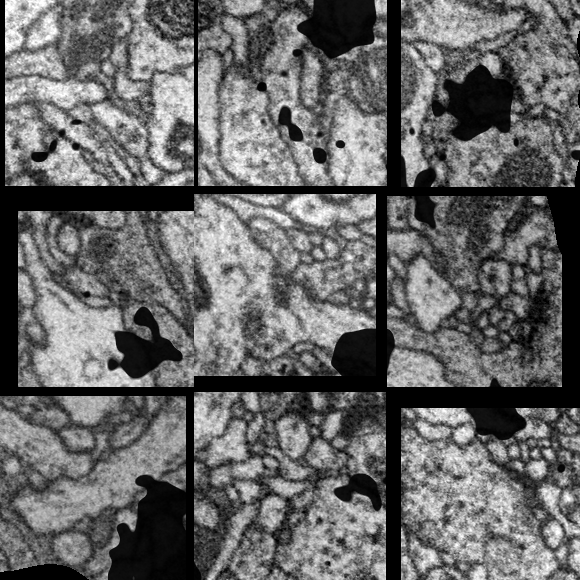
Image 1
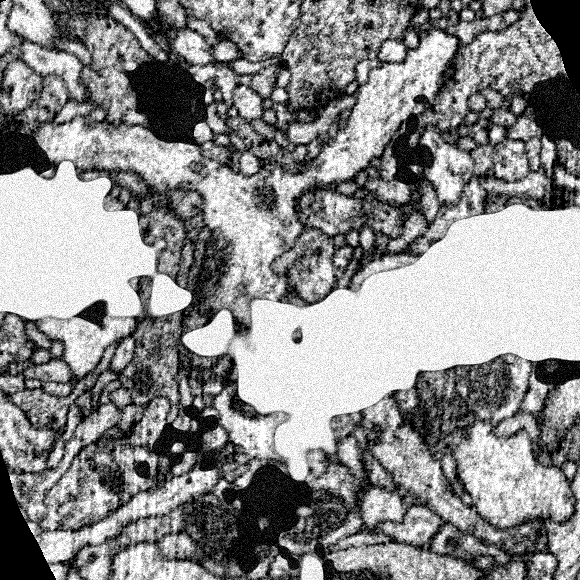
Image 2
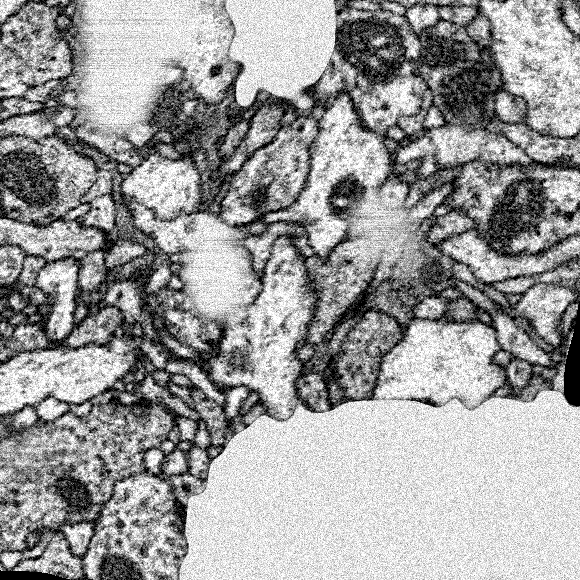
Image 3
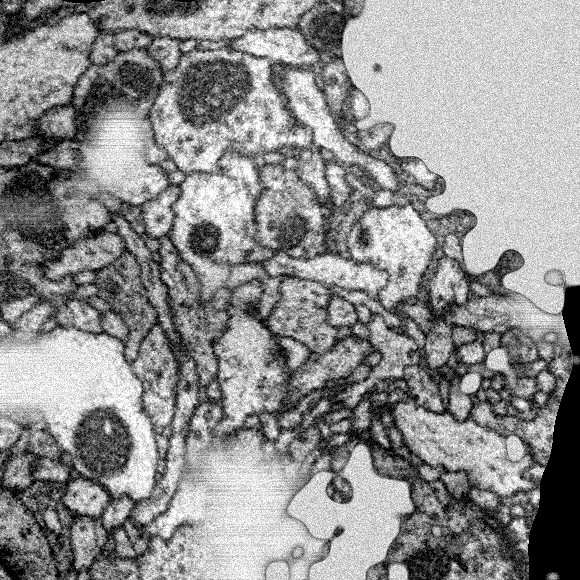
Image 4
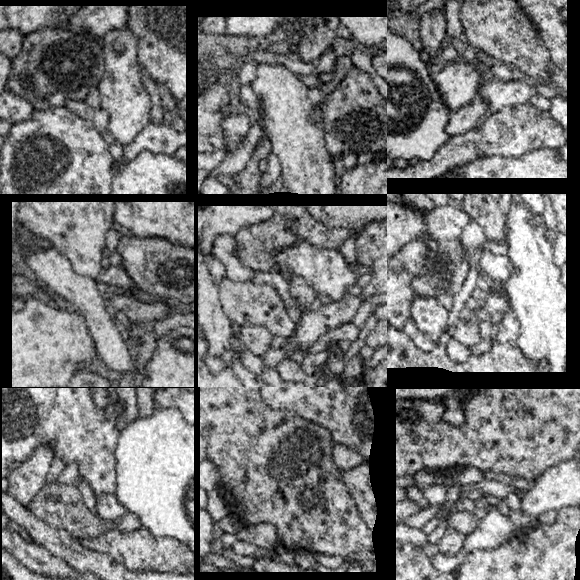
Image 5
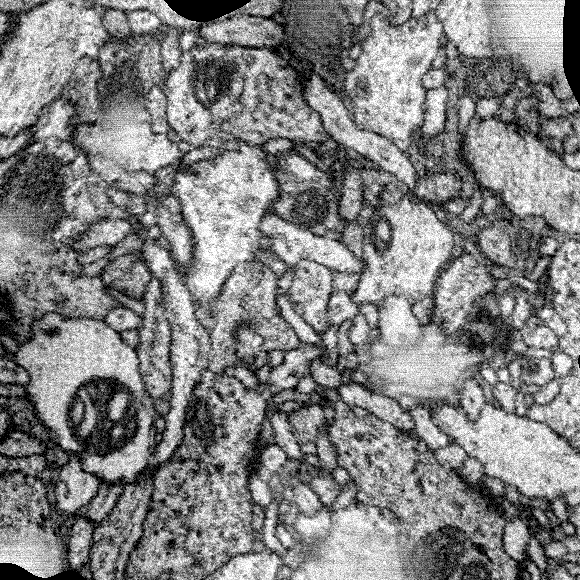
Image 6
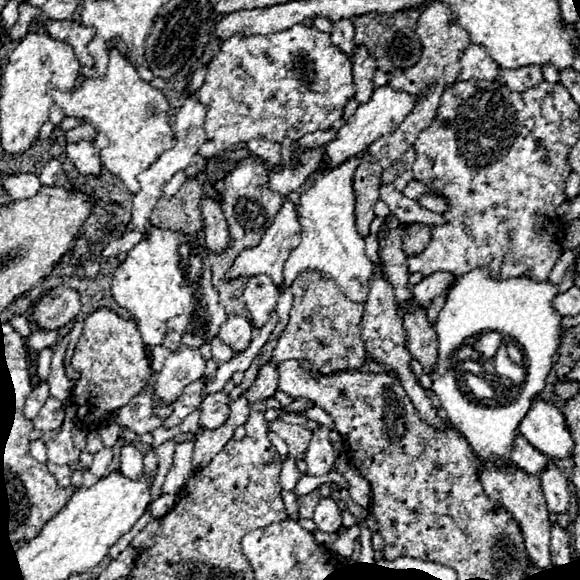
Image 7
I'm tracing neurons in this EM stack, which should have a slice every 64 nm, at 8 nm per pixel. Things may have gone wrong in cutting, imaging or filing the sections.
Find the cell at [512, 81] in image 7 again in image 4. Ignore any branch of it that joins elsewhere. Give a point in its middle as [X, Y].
[11, 155]

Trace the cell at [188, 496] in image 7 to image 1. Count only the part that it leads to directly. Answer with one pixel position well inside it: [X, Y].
[456, 498]

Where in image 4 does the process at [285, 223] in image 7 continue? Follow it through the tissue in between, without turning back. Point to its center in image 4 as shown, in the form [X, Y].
[327, 268]

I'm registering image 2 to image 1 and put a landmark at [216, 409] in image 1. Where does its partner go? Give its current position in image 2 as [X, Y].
[195, 160]

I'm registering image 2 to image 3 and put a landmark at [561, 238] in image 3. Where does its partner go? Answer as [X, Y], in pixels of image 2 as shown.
[65, 469]

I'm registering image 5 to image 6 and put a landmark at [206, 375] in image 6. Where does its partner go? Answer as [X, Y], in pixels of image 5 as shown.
[358, 231]

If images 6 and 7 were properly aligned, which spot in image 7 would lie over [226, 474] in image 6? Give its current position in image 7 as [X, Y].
[388, 472]

